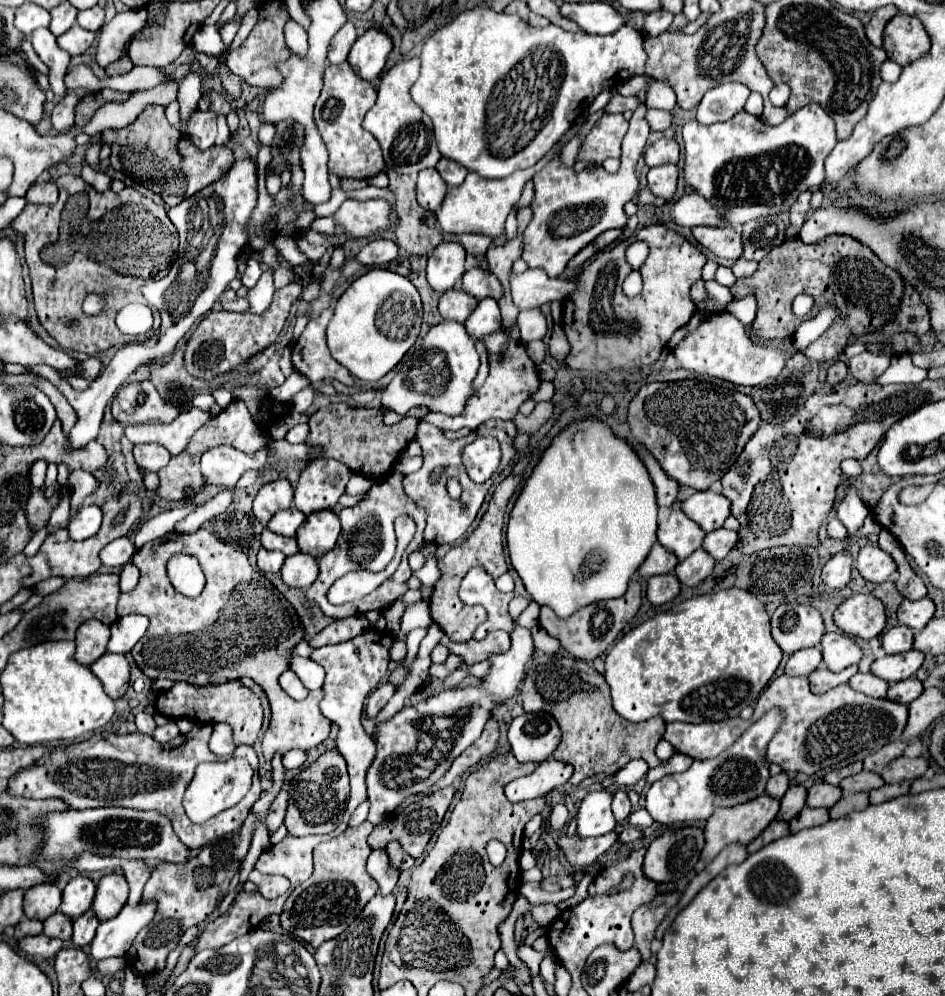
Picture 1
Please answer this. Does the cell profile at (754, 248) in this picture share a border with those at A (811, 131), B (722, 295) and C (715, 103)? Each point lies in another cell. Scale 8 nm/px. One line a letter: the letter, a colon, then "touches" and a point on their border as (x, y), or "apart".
A: touches (758, 218)
B: apart
C: apart

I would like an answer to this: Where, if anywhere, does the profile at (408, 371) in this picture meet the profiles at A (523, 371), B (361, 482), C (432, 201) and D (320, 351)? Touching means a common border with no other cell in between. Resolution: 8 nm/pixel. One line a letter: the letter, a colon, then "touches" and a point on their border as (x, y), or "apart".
A: touches (455, 415)
B: apart
C: apart
D: apart

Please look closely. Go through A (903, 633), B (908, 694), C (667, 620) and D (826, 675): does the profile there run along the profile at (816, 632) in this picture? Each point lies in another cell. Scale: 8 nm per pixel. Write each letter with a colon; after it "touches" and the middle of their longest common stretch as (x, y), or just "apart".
A: apart
B: apart
C: touches (772, 636)
D: apart

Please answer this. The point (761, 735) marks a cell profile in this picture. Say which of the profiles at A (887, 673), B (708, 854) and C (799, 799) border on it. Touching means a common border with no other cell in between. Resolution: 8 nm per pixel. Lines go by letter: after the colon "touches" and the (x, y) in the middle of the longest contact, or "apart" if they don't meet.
A: apart
B: touches (734, 806)
C: apart

